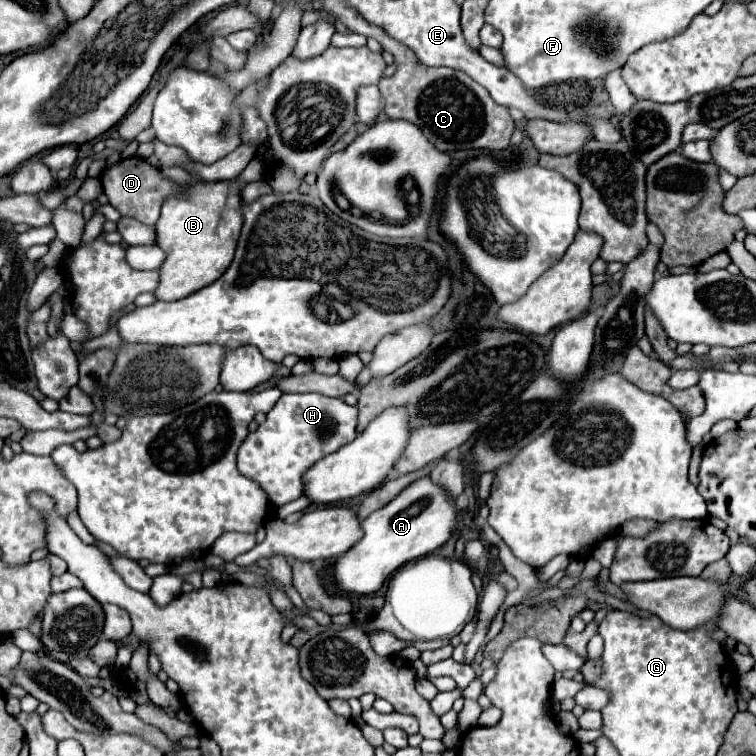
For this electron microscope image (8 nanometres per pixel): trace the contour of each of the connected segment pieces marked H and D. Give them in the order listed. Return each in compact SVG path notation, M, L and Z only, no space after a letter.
M283 394L267 420L239 448L239 472L263 486L275 506L303 496L303 474L323 456L337 452L357 436L357 408L323 394Z
M133 156L129 160L121 160L117 166L103 170L101 178L103 178L103 190L109 198L109 204L113 208L117 208L121 212L121 216L129 216L129 218L135 218L135 220L139 220L143 224L151 224L151 226L159 218L159 208L161 208L163 200L167 196L171 196L173 190L177 190L175 182L163 178L157 168L149 166L139 156Z

